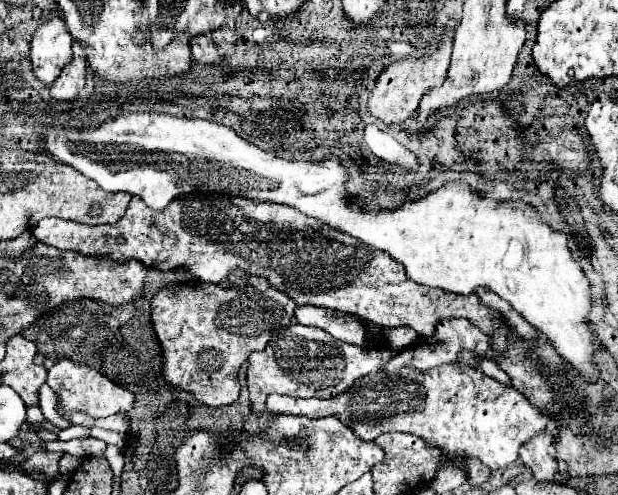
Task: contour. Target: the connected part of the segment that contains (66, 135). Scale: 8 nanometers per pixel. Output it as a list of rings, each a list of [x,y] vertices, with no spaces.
[[[134,112],[110,118],[100,126],[64,128],[38,124],[34,114],[22,116],[30,128],[38,130],[38,144],[44,154],[50,154],[54,160],[76,168],[106,192],[122,190],[132,196],[140,196],[152,210],[164,210],[172,198],[190,192],[230,194],[254,202],[284,204],[318,218],[332,228],[340,228],[340,232],[356,236],[360,242],[372,248],[388,252],[392,260],[404,266],[406,276],[418,284],[456,294],[472,294],[474,288],[488,286],[500,298],[510,302],[512,308],[522,314],[554,346],[558,356],[562,356],[566,364],[570,364],[588,384],[594,384],[600,376],[594,356],[602,344],[592,330],[592,324],[588,322],[588,314],[594,302],[590,290],[592,284],[586,278],[582,266],[574,260],[568,248],[568,236],[542,222],[540,212],[532,204],[492,200],[470,188],[466,182],[446,182],[424,198],[400,202],[398,208],[364,208],[360,198],[352,200],[344,190],[350,172],[342,158],[328,154],[320,160],[284,160],[270,150],[262,150],[250,144],[230,126],[218,124],[214,120],[178,118],[160,112]]]

